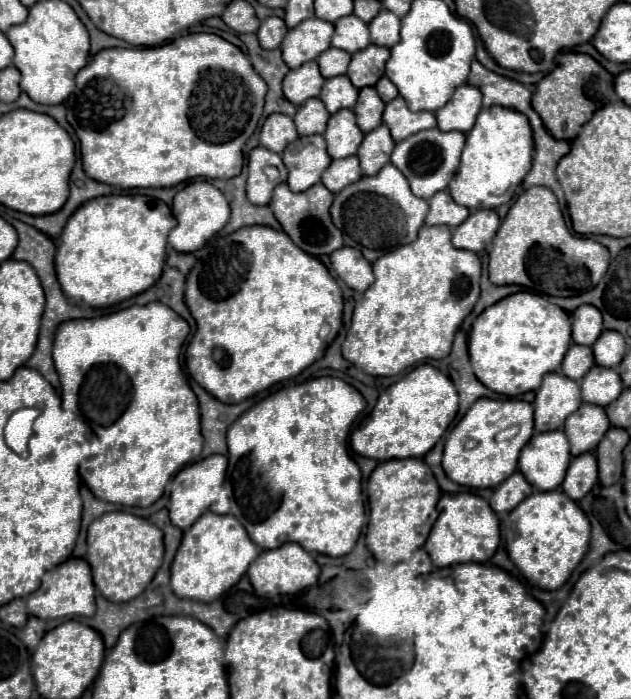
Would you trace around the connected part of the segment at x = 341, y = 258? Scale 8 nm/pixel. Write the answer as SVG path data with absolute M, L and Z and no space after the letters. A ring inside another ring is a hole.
M343 246L331 254L331 266L337 276L355 292L365 292L375 280L371 264L359 250L353 250L349 246Z

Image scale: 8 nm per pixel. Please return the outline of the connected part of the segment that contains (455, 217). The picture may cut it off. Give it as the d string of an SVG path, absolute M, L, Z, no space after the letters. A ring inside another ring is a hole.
M447 190L437 192L431 200L429 200L429 214L425 218L427 226L437 226L437 224L445 224L445 226L459 226L465 218L469 216L469 210L465 206L459 206L453 202L453 198L449 196Z

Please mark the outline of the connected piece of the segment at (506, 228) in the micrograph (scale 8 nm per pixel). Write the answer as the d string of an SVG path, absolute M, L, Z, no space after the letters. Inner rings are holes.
M531 186L515 200L489 252L489 280L493 284L517 284L547 296L575 296L591 290L607 268L609 250L590 237L569 232L555 194L545 186Z

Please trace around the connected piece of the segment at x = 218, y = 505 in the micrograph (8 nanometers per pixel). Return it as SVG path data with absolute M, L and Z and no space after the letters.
M229 446L226 455L213 454L199 462L193 462L179 470L171 482L171 504L169 504L169 516L173 526L187 530L203 512L212 511L217 514L231 514L225 512L227 504L226 470L229 468Z

